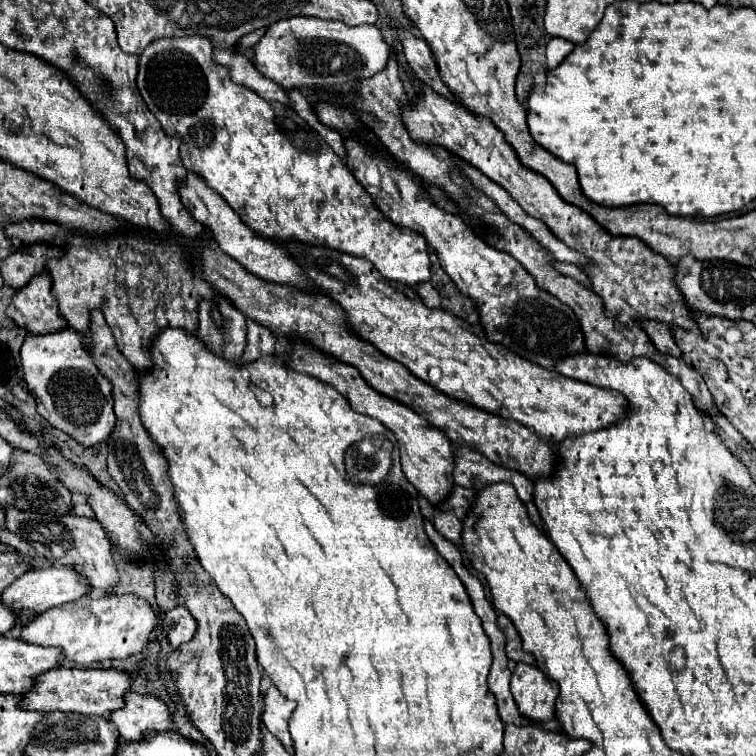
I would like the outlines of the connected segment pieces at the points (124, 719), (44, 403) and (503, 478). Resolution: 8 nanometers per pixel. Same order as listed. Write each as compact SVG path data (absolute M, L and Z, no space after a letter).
M128 692L126 706L122 710L110 712L108 720L114 722L120 736L130 742L144 740L144 734L152 730L154 732L176 730L168 704L162 698L148 696L148 694L142 696L142 694Z
M64 328L52 336L28 334L20 354L24 382L36 398L36 408L42 418L84 446L96 446L110 436L116 424L112 410L112 386L94 366L80 332Z
M456 446L454 454L456 454L456 468L454 468L456 484L460 484L464 488L472 488L472 490L482 490L496 482L510 482L510 484L514 482L518 498L524 504L528 504L528 500L532 500L534 484L524 474L520 474L516 470L512 472L504 466L496 466L486 456L480 456L480 452L470 450L470 448Z

